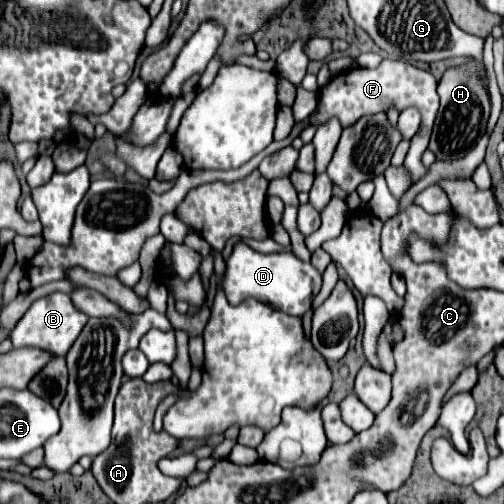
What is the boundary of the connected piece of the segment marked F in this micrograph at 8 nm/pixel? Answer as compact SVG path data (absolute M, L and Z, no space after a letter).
M384 59L380 63L380 67L376 67L376 69L354 69L350 73L338 75L326 87L322 87L318 93L320 95L320 99L318 99L320 111L314 115L312 125L324 123L330 117L338 117L342 127L348 127L348 125L356 123L362 115L372 115L372 113L384 111L388 105L394 105L400 111L406 107L418 107L422 113L422 125L420 125L420 131L412 137L412 145L410 145L410 151L408 151L406 163L404 163L404 167L410 175L410 183L414 185L428 173L428 167L422 165L422 155L428 149L434 117L436 117L440 105L436 85L438 85L438 81L434 79L432 73L422 71L422 69L418 69L410 63L404 63L404 61Z

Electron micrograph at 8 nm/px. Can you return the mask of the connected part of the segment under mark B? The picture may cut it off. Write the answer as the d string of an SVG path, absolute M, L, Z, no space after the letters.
M52 293L36 299L30 305L30 309L12 329L10 339L14 347L38 347L50 351L52 355L66 355L72 343L78 339L80 331L84 329L84 323L88 323L88 315L78 311L66 293Z

